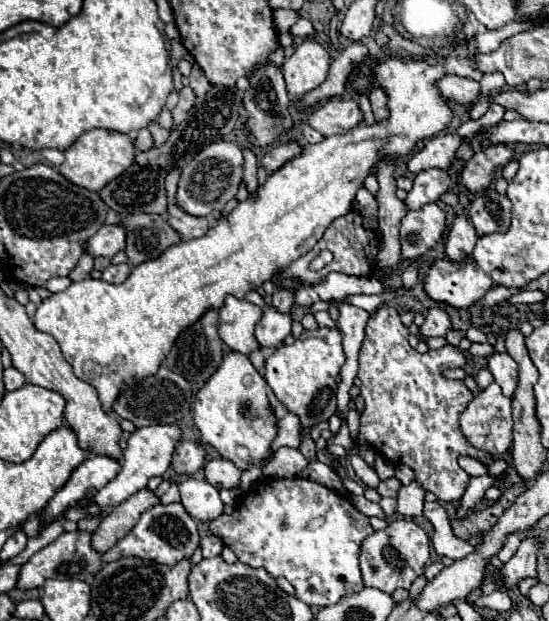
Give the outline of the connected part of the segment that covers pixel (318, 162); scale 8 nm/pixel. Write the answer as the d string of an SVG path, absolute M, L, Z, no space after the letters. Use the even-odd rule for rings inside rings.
M467 43L455 47L445 57L445 63L429 65L423 59L385 59L367 75L355 77L353 85L359 93L369 93L371 87L377 85L385 89L391 111L387 121L375 123L371 127L363 123L345 135L327 137L317 145L303 145L303 153L299 157L291 159L277 173L269 175L267 183L257 191L255 197L239 203L229 217L209 227L205 237L171 245L161 257L137 265L131 271L129 279L121 285L113 285L103 279L83 279L71 283L71 287L55 293L41 303L33 318L35 327L43 333L49 333L59 343L65 361L73 367L73 373L97 389L105 411L109 411L113 401L125 387L131 387L135 381L157 373L163 359L171 351L177 335L185 327L195 323L207 309L219 309L227 295L243 299L247 291L261 287L263 281L271 281L279 267L289 265L291 261L309 253L313 245L323 237L331 221L351 209L351 201L355 199L357 189L363 185L367 173L375 169L379 157L383 159L383 155L411 153L417 141L435 137L449 125L451 109L441 99L441 93L437 89L437 79L441 79L445 73L457 73L461 77L471 77L477 81L481 81L483 77L483 73L477 71L473 63L473 55L469 53Z

